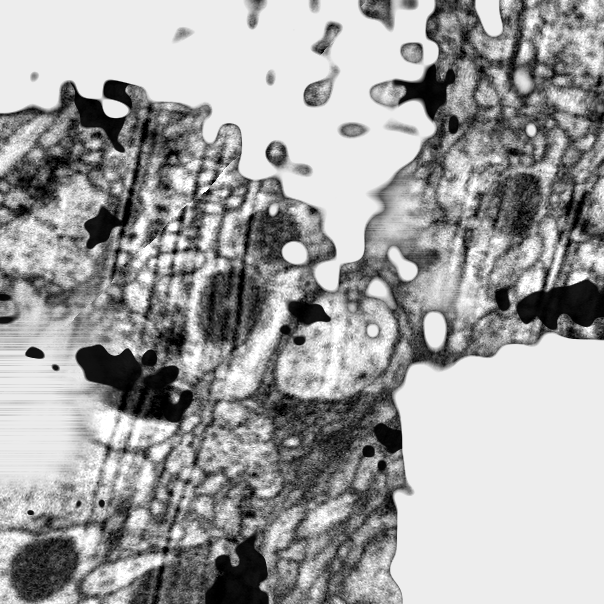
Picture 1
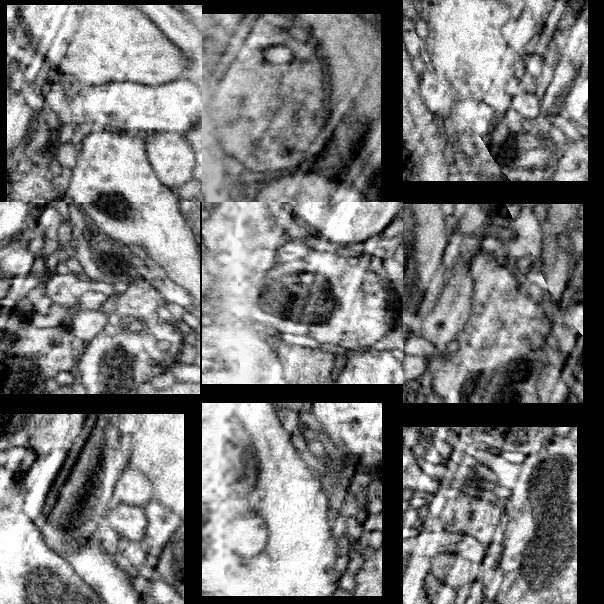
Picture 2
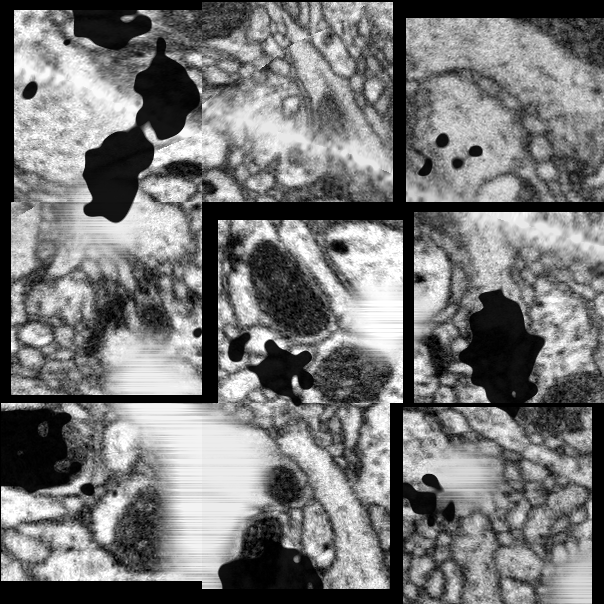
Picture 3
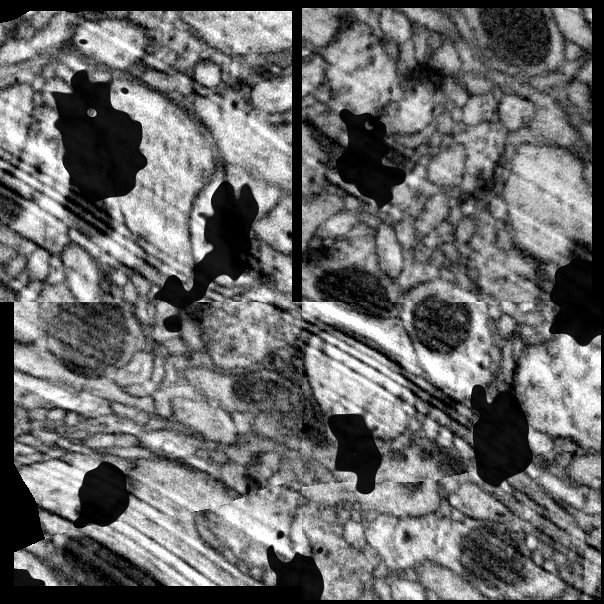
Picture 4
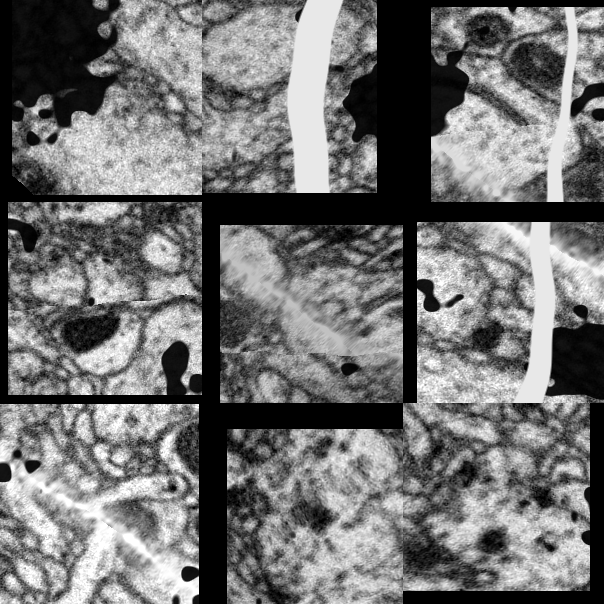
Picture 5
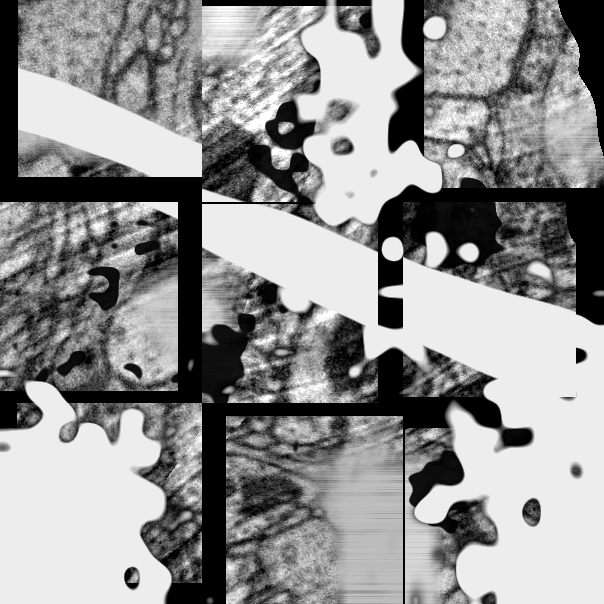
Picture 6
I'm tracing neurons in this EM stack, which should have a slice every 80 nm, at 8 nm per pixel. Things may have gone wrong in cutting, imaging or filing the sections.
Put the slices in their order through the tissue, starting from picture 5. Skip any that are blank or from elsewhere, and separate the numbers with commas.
5, 1, 4, 3, 2, 6

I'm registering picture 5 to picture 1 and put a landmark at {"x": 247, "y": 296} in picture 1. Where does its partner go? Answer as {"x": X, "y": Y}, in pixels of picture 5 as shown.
{"x": 524, "y": 69}

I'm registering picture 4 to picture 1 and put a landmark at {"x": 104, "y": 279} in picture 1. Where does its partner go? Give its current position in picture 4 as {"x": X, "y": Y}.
{"x": 324, "y": 160}

